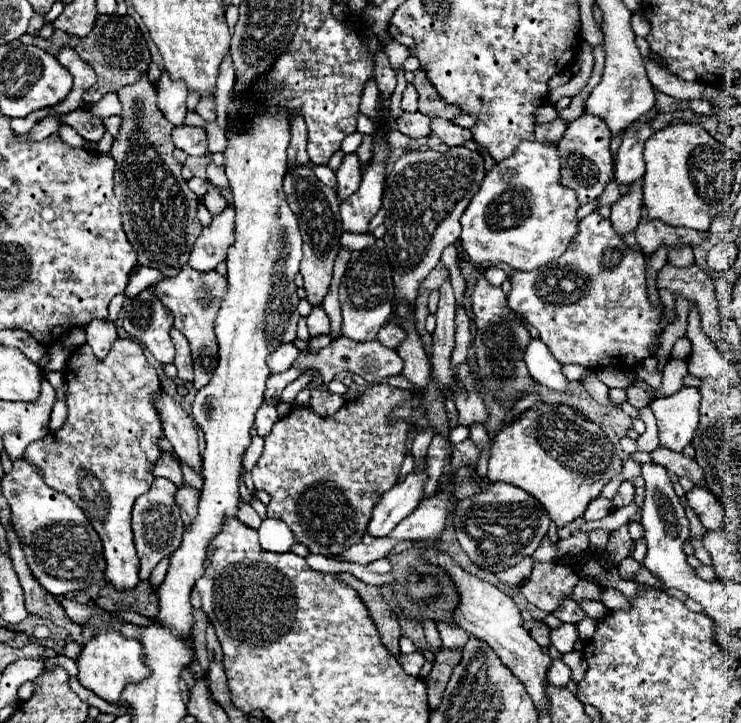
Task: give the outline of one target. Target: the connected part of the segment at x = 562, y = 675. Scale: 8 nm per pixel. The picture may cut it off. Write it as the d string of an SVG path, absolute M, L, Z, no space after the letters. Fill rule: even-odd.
M558 658L558 660L552 662L552 666L550 666L550 670L548 670L548 682L550 682L552 686L564 688L564 686L568 686L570 682L574 682L574 680L572 680L572 670Z

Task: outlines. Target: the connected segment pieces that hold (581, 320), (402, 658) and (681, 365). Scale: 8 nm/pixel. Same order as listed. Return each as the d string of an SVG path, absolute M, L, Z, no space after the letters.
M592 212L580 220L578 234L558 260L552 260L534 272L516 272L510 278L512 292L508 296L508 306L538 330L540 340L560 364L574 362L590 368L632 368L652 356L648 348L654 342L654 334L660 330L662 316L662 308L654 308L648 302L644 264L644 254L626 246L626 242L612 230L610 220Z
M415 652L409 655L400 654L400 656L398 656L398 662L400 662L400 666L404 668L404 672L411 676L418 677L420 670L425 662L425 658L419 652Z
M670 358L662 373L662 385L656 389L656 398L662 392L677 392L683 387L683 379L688 374L688 364L683 359Z

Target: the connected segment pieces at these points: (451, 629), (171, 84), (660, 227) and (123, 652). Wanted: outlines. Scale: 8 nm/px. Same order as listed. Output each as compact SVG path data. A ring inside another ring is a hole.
M438 622L438 632L442 636L444 650L460 650L464 648L464 642L470 638L470 634L460 626L448 626L444 622Z
M166 72L160 78L158 84L158 108L164 112L164 116L174 124L174 126L184 126L186 120L186 84L178 84L166 76Z
M644 218L640 220L636 228L636 240L642 246L644 254L652 254L660 244L668 244L670 248L678 244L698 244L704 238L702 232L688 230L688 228L674 228L668 224L662 224L660 220Z
M100 632L96 638L84 644L78 660L78 680L102 700L120 700L126 684L138 684L150 676L150 668L144 662L144 648L138 640L126 640L120 632Z

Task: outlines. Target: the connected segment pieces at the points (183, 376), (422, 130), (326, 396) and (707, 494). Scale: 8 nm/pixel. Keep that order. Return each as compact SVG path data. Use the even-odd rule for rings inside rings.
M176 328L170 330L172 342L176 346L176 358L174 364L178 368L178 378L184 382L192 382L192 356L190 356L190 347L184 334L180 334Z
M406 112L402 118L396 120L396 130L400 130L402 134L406 134L410 138L422 138L432 132L430 120L432 118L422 112L410 112L410 114Z
M314 388L312 390L312 398L310 398L310 408L314 408L314 412L318 412L318 416L330 416L344 402L346 400L340 394L334 394L334 392L322 390L322 388Z
M694 486L690 492L686 492L686 500L688 500L688 506L702 520L706 530L722 528L722 508L710 490Z

